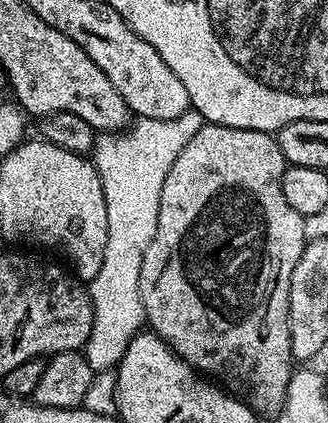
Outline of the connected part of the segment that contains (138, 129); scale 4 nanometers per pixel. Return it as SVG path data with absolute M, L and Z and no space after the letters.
M190 109L177 118L138 118L128 131L103 133L94 140L91 159L100 175L107 201L107 249L103 253L103 266L87 283L93 306L93 324L91 337L87 337L83 354L95 373L114 370L120 363L123 353L127 353L127 345L131 345L131 341L142 330L145 310L143 297L139 297L139 269L143 269L143 253L147 253L147 245L151 245L151 237L155 237L163 183L171 165L183 151L183 146L191 141L204 124L202 115Z

